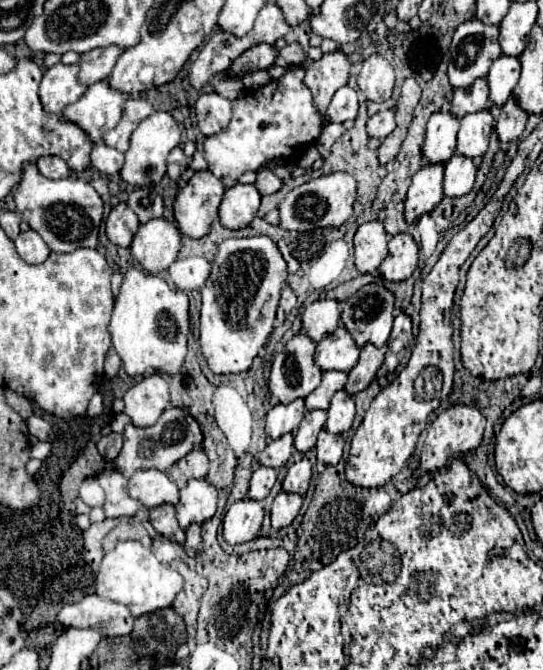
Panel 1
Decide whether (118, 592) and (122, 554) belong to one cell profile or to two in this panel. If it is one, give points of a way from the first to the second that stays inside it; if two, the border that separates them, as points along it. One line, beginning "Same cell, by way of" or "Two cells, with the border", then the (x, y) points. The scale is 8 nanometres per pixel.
Same cell, by way of (126, 572)

